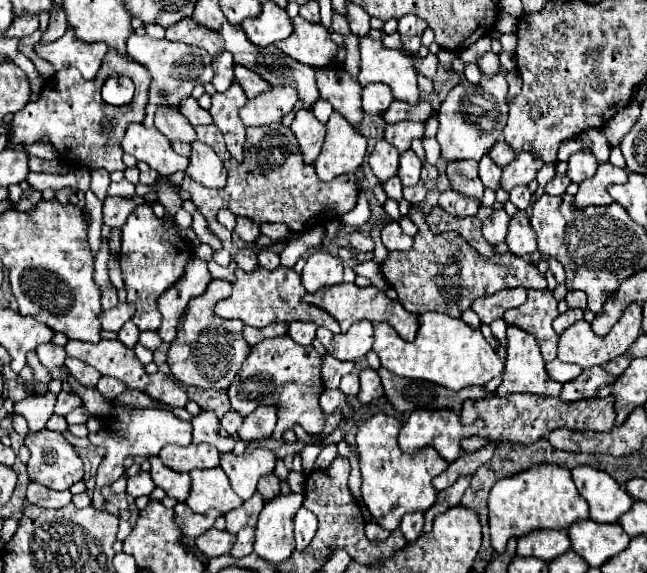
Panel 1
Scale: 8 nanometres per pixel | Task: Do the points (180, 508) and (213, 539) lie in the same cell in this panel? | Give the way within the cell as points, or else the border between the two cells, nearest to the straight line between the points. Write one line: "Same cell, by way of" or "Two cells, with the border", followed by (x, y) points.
Two cells, with the border (192, 542), (197, 537), (199, 537), (199, 535), (203, 535), (203, 533), (206, 533), (209, 529), (211, 529), (211, 527), (214, 526)

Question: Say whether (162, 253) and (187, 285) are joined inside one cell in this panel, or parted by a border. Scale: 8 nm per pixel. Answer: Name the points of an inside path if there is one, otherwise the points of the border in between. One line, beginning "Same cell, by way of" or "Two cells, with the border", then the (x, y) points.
Two cells, with the border (162, 316), (158, 306), (159, 297), (162, 297), (163, 293), (167, 292), (167, 289), (170, 289), (183, 277), (189, 259), (194, 256)

